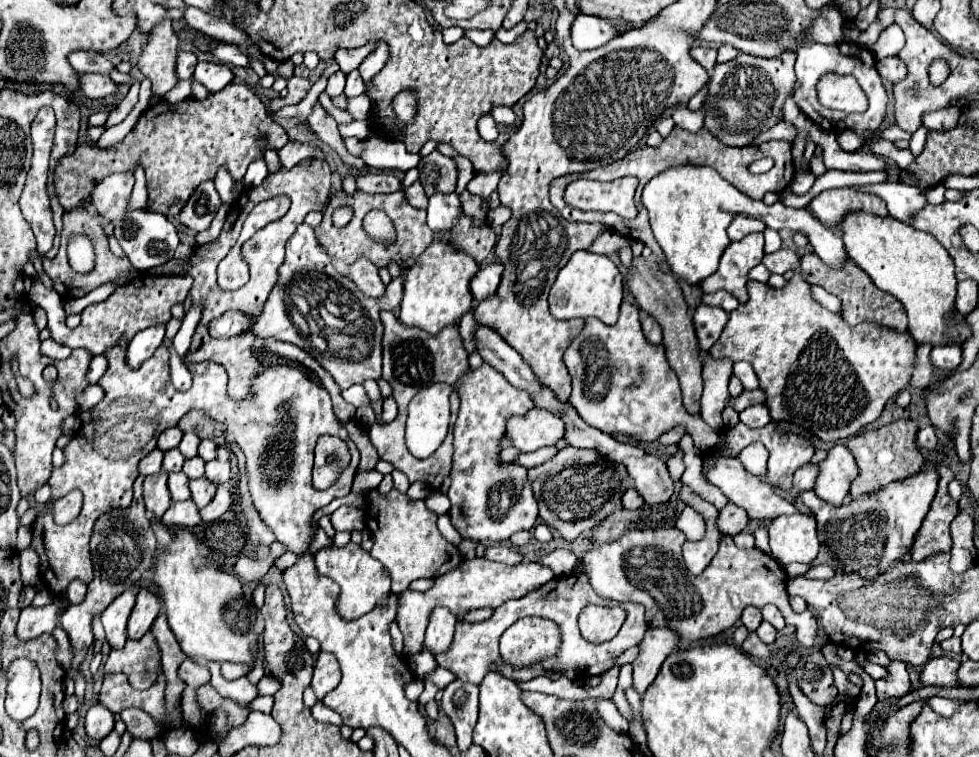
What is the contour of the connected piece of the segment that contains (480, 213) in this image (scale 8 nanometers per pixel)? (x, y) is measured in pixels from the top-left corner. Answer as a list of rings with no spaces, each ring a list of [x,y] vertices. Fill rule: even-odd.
[[[464,190],[459,195],[459,199],[465,214],[471,217],[473,222],[479,225],[486,223],[488,214],[487,212],[490,209],[486,200],[477,195],[472,195],[467,190]]]

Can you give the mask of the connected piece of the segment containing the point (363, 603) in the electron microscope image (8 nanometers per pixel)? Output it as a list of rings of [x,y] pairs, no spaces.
[[[349,543],[343,549],[337,547],[323,547],[315,553],[317,571],[321,575],[331,577],[341,587],[341,597],[337,601],[337,611],[345,619],[357,619],[365,615],[367,611],[375,609],[377,605],[387,605],[387,599],[391,595],[389,587],[389,573],[385,573],[385,567],[373,559],[369,553],[365,553],[359,545]]]

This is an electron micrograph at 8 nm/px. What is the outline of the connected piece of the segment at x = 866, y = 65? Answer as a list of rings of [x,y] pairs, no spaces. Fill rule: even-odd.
[[[837,43],[837,45],[807,45],[807,47],[799,47],[797,49],[797,63],[795,63],[795,75],[797,81],[801,83],[801,87],[795,91],[795,103],[797,107],[821,129],[831,131],[831,133],[839,133],[843,129],[853,129],[859,133],[861,139],[867,139],[865,133],[871,131],[879,131],[885,119],[885,107],[887,107],[887,93],[881,85],[881,77],[875,69],[875,57],[871,55],[869,49],[859,47],[855,43]],[[827,73],[835,73],[835,75],[853,75],[857,79],[857,83],[861,85],[861,89],[865,91],[867,99],[869,99],[869,109],[865,113],[841,113],[841,111],[833,111],[833,109],[823,109],[823,105],[819,103],[817,97],[817,83],[823,75]]]

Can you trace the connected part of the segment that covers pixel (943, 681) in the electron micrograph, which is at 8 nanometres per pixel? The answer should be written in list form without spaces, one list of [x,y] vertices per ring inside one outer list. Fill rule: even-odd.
[[[945,657],[943,661],[935,663],[935,671],[929,673],[929,661],[923,665],[923,671],[919,673],[919,681],[923,687],[963,687],[957,679],[957,669],[959,661]]]

